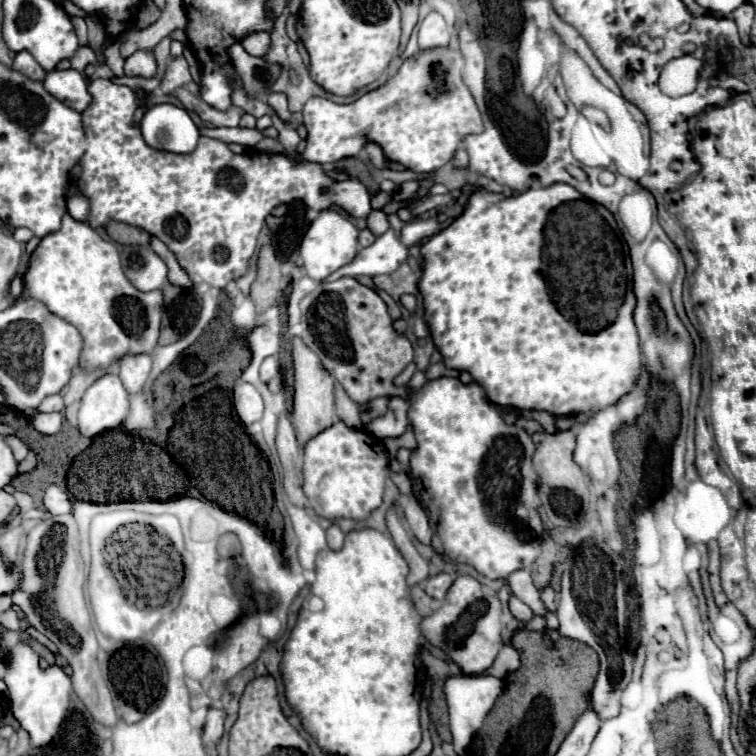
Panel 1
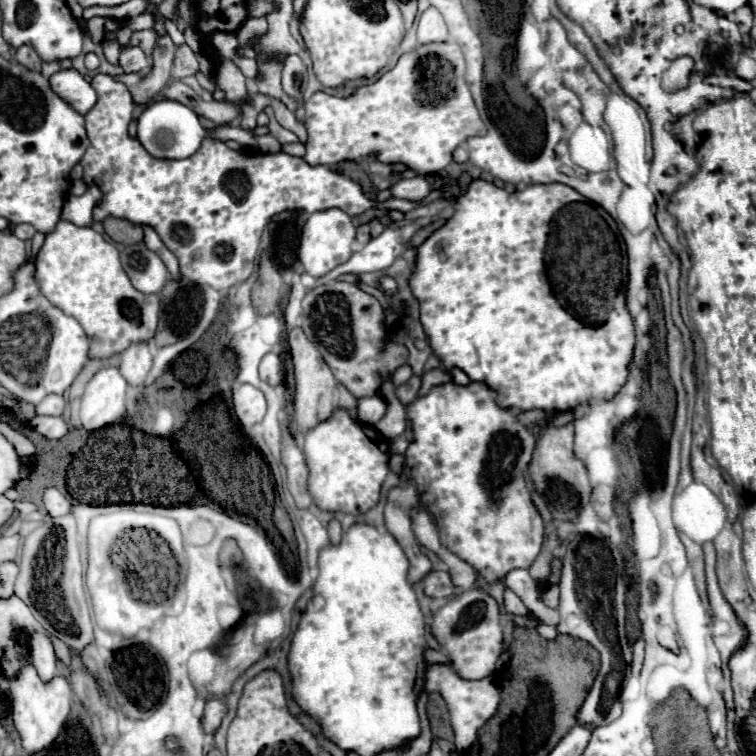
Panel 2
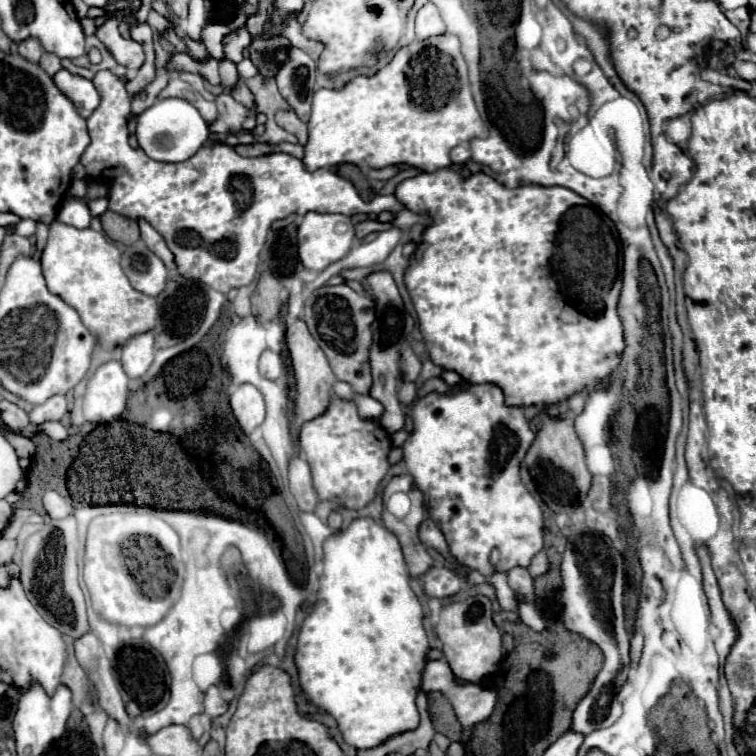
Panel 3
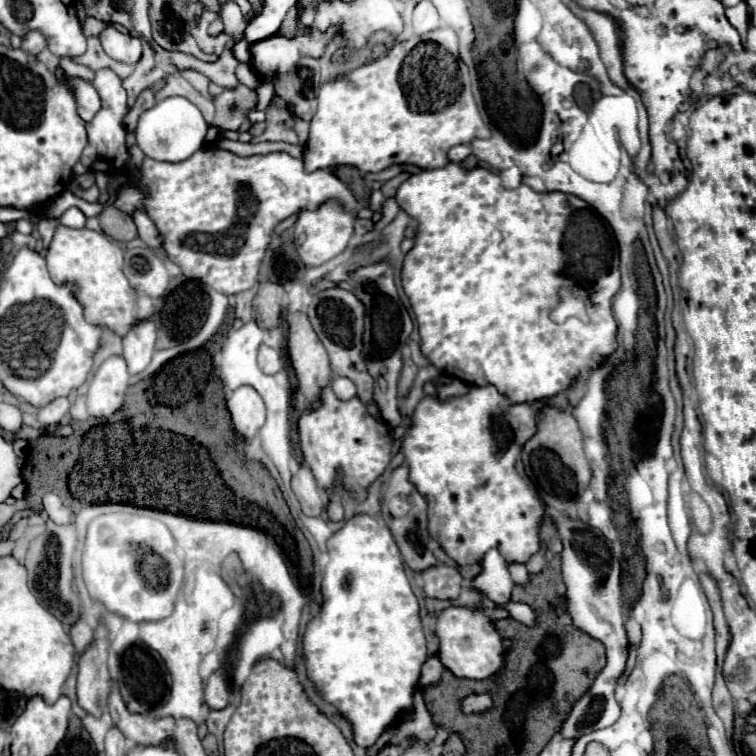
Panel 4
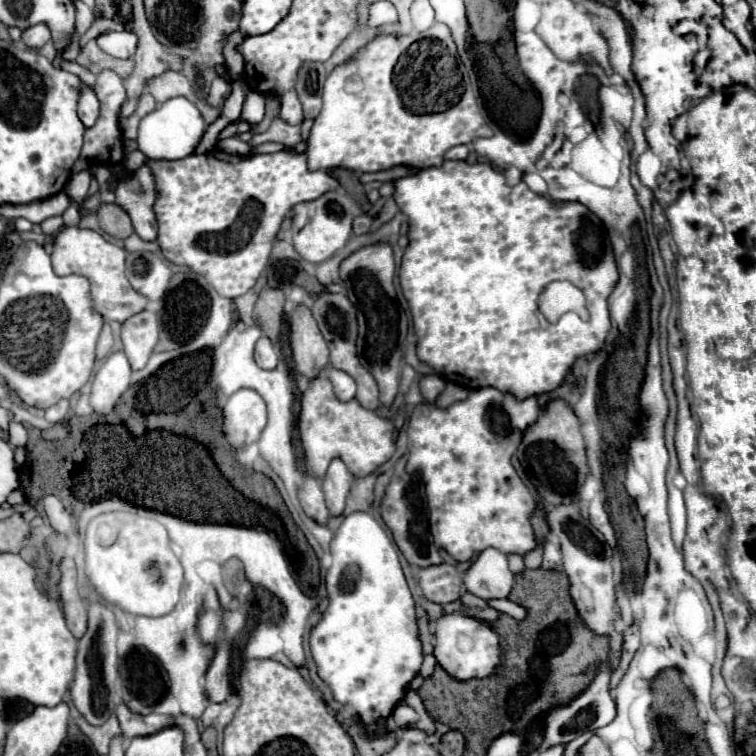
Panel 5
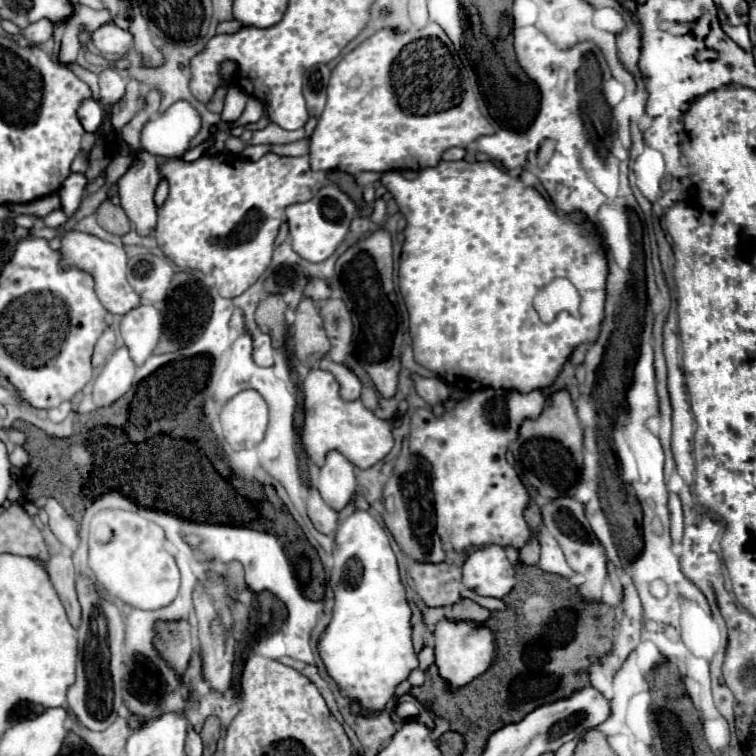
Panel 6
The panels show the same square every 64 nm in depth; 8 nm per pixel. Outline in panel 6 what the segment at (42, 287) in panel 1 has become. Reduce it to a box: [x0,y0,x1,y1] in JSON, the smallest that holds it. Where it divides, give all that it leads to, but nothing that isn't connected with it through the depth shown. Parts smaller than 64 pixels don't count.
[60,230,140,314]

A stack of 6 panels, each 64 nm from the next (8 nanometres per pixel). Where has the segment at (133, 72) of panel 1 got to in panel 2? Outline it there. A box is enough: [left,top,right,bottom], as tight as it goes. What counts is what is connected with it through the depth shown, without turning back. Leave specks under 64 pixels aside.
[120,46,150,72]

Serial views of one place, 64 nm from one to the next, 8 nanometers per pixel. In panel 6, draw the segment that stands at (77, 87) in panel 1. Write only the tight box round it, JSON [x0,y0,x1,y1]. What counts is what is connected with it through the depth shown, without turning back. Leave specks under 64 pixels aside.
[78,98,102,134]

